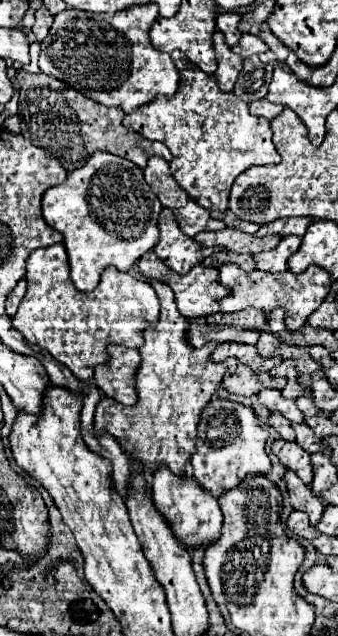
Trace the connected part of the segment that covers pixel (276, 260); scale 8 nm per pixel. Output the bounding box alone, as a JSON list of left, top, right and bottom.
[253,235,301,273]

